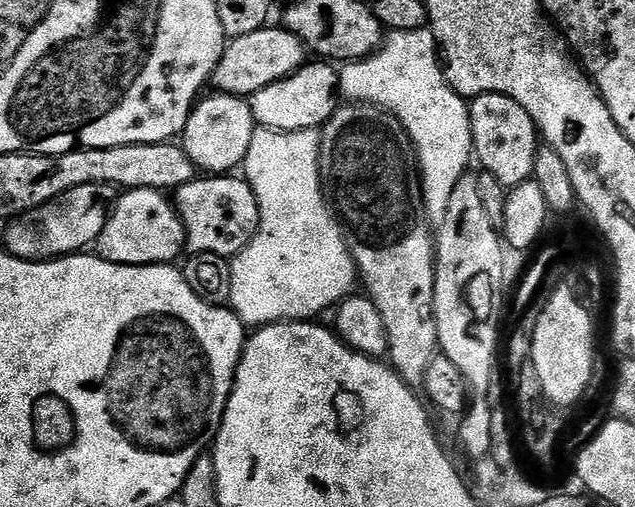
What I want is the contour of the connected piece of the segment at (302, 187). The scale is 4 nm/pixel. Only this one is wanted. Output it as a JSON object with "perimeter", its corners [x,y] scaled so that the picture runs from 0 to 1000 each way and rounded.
{"perimeter":[[[409,249],[400,250],[395,264],[395,288],[386,306],[383,325],[383,351],[395,367],[395,375],[405,393],[408,406],[408,446],[398,465],[398,475],[364,513],[364,588],[359,606],[365,607],[383,637],[394,649],[417,647],[424,639],[447,639],[452,631],[491,633],[504,615],[523,609],[537,598],[545,584],[557,574],[556,558],[564,558],[562,519],[556,515],[556,505],[550,497],[550,481],[543,475],[543,460],[515,393],[512,375],[506,367],[506,264],[501,254],[485,252],[469,260],[435,260],[425,252]]]}

